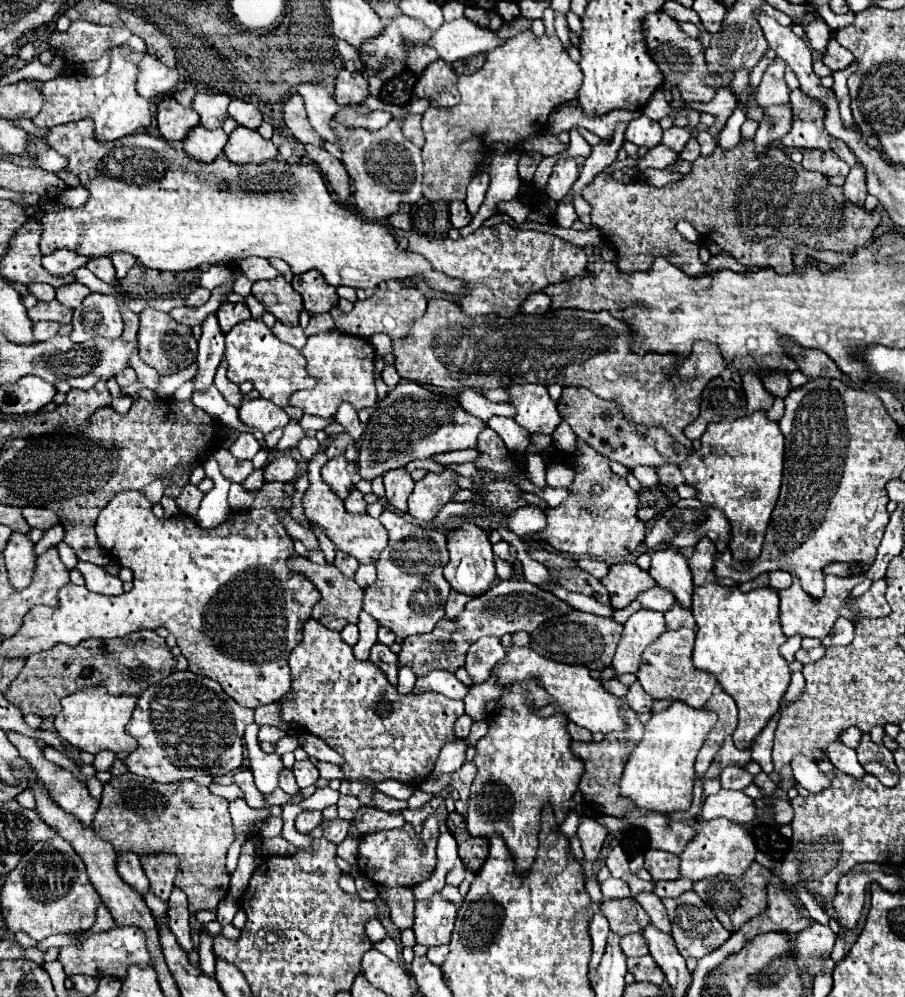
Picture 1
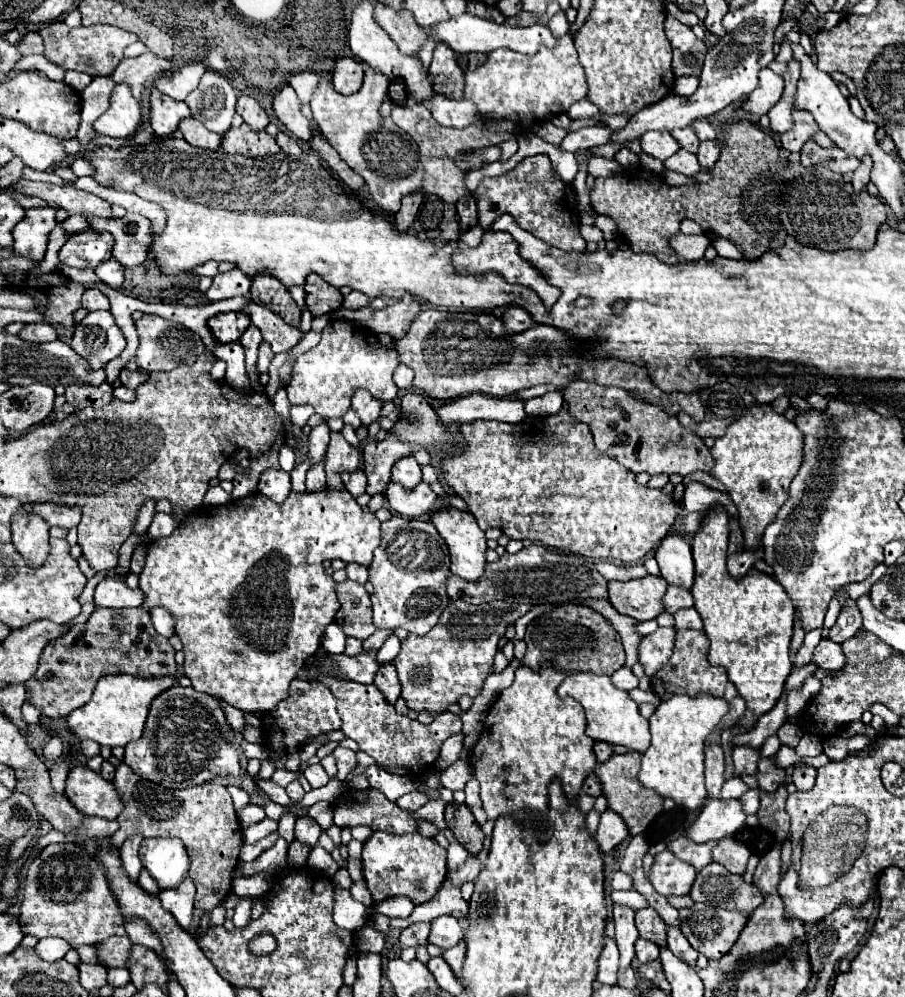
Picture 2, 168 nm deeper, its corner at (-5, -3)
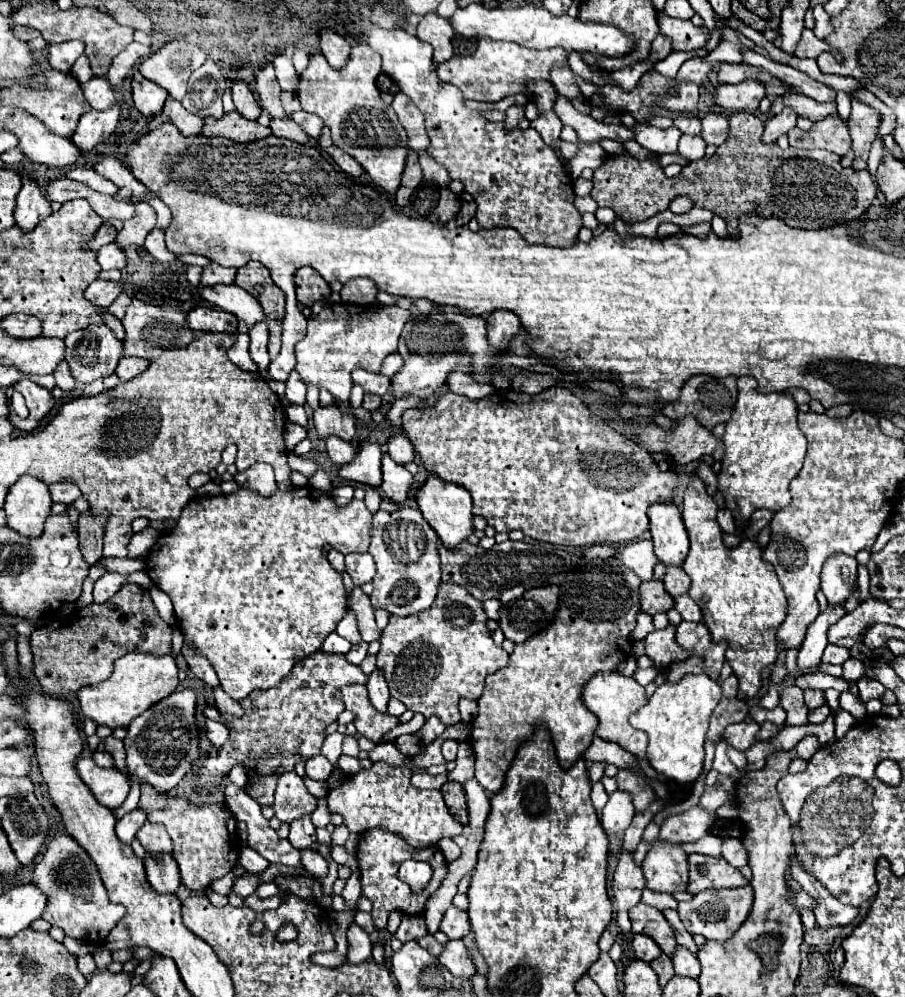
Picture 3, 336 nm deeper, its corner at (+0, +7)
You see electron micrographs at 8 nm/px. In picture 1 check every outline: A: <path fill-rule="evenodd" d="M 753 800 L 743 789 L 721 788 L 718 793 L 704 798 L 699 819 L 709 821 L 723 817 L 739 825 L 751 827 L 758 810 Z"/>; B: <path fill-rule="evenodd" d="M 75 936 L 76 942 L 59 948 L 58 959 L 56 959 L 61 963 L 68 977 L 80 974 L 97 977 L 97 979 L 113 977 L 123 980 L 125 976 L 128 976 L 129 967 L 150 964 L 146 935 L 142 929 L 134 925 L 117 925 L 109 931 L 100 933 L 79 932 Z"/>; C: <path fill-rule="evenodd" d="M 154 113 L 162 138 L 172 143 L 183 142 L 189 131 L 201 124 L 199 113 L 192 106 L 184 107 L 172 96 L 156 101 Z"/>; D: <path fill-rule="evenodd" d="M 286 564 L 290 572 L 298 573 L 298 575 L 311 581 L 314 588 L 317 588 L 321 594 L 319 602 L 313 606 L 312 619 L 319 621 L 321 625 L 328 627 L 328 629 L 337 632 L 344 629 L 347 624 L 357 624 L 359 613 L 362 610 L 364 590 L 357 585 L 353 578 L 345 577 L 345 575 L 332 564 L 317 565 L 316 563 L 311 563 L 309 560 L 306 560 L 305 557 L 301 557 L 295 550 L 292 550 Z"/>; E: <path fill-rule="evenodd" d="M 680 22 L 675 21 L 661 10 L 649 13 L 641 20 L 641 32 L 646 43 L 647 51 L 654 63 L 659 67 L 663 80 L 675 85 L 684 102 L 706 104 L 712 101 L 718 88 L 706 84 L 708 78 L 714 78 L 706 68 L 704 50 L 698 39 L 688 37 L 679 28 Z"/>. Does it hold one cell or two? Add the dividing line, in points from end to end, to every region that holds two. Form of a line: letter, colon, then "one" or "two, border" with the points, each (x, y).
A: one
B: one
C: one
D: one
E: one

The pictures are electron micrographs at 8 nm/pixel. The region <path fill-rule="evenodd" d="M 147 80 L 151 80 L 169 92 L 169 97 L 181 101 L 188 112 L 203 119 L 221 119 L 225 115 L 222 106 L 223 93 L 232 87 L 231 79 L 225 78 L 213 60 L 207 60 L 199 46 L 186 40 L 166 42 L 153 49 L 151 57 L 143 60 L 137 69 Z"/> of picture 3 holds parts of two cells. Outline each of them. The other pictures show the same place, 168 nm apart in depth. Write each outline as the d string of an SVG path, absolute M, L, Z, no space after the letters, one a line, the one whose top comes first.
M186 40L166 42L153 49L151 57L143 60L137 69L169 92L169 97L181 101L187 92L188 78L207 60L199 46Z
M206 60L188 78L187 92L181 99L181 105L203 119L221 119L226 113L221 99L232 85L231 79L221 74L213 60Z

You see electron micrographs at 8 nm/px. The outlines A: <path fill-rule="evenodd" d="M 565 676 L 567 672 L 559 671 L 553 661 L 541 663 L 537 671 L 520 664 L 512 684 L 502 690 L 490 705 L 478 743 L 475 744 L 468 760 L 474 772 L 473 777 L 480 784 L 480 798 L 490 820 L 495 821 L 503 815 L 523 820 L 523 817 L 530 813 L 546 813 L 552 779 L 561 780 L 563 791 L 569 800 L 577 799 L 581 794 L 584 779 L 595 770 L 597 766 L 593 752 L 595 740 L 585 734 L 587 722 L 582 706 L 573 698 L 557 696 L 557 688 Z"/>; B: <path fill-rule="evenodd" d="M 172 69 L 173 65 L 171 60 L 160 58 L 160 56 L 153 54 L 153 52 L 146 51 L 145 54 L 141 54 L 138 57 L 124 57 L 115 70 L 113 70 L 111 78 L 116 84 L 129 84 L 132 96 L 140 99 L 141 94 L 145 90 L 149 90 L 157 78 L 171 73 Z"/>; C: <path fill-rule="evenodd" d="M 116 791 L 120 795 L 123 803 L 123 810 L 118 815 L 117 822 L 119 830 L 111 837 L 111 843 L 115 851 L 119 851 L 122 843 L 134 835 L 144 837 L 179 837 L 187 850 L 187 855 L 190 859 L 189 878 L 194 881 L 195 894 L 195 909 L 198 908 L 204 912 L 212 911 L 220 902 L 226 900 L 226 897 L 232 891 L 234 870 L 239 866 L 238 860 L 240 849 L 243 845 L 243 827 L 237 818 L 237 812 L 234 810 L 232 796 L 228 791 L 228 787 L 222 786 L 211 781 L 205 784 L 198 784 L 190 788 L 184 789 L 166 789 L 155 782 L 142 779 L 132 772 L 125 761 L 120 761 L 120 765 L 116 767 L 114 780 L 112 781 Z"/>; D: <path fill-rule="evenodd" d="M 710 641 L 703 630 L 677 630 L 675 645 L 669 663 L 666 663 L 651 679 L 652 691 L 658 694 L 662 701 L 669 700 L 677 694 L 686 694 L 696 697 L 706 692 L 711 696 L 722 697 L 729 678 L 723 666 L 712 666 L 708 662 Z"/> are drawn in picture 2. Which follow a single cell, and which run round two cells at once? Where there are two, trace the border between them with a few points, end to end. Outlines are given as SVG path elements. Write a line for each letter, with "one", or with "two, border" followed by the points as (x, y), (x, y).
A: one
B: one
C: one
D: one

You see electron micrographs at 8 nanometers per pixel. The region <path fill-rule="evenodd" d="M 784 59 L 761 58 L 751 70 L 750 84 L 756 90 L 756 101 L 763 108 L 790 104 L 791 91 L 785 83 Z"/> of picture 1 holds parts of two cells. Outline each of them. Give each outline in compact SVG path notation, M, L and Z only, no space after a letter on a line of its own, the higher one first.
M775 57L762 75L756 90L756 101L763 108L773 105L790 104L791 91L785 83L785 69L788 68L784 59Z
M761 58L757 65L753 67L750 76L750 84L752 85L753 89L756 89L760 85L762 75L767 69L768 65L770 65L771 63L772 59Z

